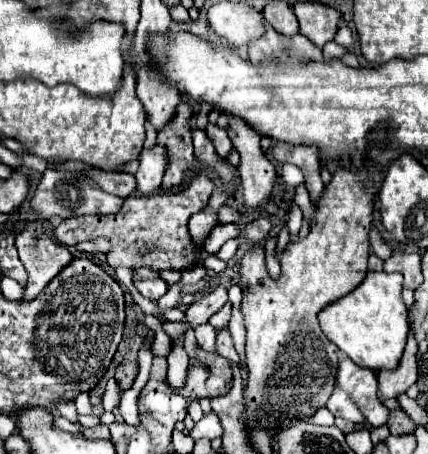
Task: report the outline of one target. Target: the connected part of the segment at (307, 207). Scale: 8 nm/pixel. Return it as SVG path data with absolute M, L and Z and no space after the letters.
M298 185L296 187L296 195L294 195L294 201L302 207L304 211L304 217L312 223L312 217L314 217L314 209L312 209L312 203L310 203L310 195L306 191L306 185Z

